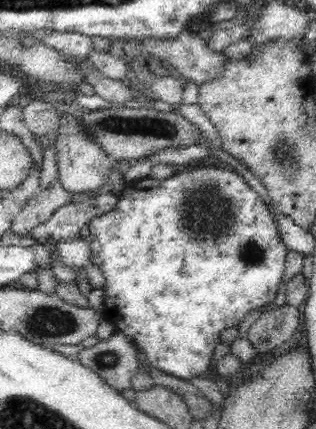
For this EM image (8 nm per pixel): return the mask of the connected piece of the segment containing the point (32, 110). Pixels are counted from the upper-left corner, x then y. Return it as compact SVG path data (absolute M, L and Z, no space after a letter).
M23 100L22 112L26 128L38 140L38 136L52 136L61 119L52 105L41 100Z

